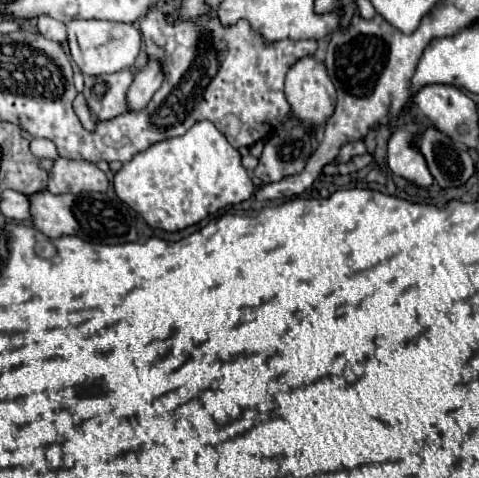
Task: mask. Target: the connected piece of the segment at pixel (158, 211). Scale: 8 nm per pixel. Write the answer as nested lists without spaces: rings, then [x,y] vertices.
[[[199,121],[185,135],[165,139],[161,143],[153,143],[149,149],[137,153],[129,163],[125,163],[115,173],[113,185],[115,185],[117,197],[123,203],[127,203],[133,211],[143,215],[149,227],[163,229],[169,233],[183,231],[229,205],[243,203],[255,191],[253,181],[249,179],[247,171],[241,165],[239,151],[227,143],[225,135],[211,121]]]

